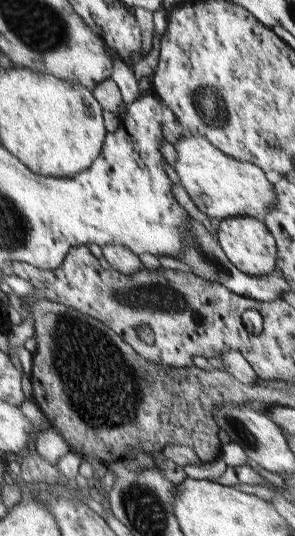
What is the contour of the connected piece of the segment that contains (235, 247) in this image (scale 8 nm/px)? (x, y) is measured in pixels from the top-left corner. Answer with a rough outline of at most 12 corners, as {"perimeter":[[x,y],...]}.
{"perimeter":[[252,216],[220,220],[230,264],[254,278],[276,272],[276,242]]}

